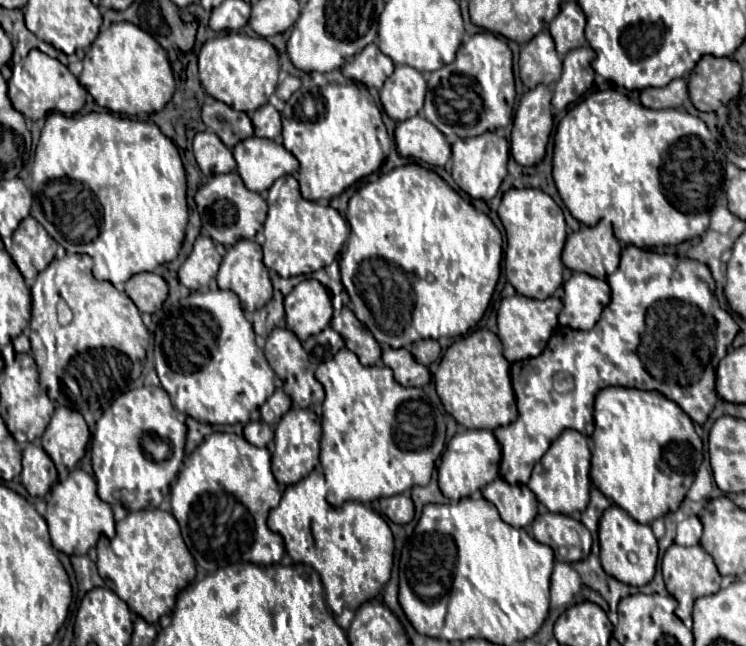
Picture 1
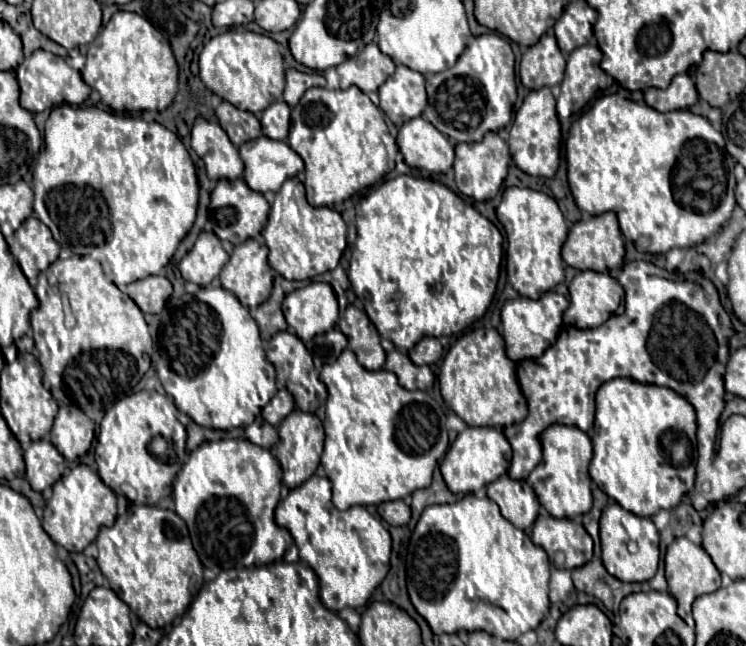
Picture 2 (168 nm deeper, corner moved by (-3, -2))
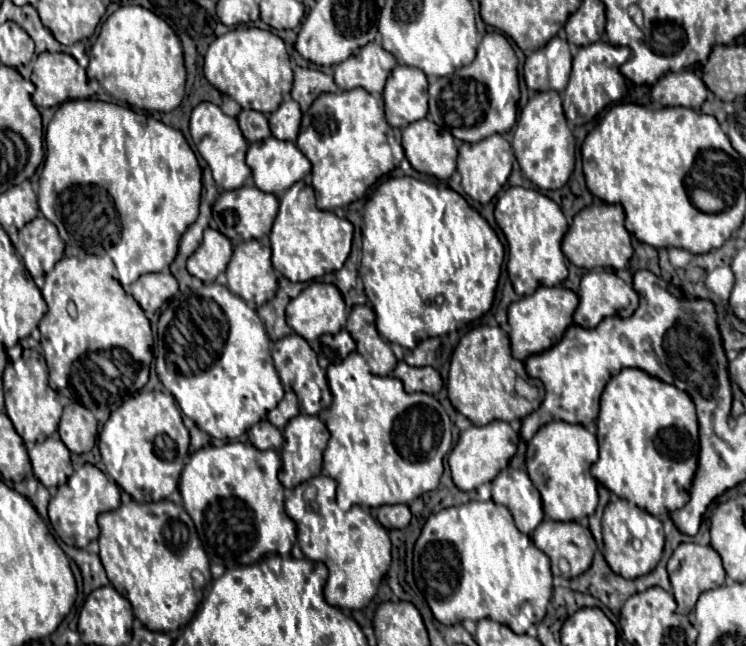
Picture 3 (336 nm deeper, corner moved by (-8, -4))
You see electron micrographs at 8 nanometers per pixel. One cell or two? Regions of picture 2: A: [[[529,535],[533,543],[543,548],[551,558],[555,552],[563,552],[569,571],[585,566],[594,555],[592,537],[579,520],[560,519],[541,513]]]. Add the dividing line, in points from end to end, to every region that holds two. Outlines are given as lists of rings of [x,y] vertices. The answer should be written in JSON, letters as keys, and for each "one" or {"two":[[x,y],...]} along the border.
{"A":"one"}

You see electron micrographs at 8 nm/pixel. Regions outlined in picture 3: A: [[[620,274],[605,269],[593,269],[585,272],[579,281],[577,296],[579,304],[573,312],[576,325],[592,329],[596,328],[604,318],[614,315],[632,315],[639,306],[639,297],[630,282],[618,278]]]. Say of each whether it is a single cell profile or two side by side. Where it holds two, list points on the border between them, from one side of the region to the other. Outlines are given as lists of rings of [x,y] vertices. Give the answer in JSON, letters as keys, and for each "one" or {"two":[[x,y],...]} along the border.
{"A":"one"}

